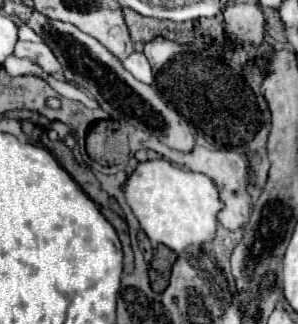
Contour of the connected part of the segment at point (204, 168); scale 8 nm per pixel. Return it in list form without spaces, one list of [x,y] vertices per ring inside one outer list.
[[[195,147],[189,153],[189,169],[211,177],[215,181],[215,185],[219,187],[221,201],[225,203],[225,209],[219,213],[221,225],[229,231],[241,229],[249,221],[249,211],[251,211],[251,197],[247,193],[247,181],[245,181],[245,177],[247,177],[245,159],[233,151],[209,151],[205,147]]]

